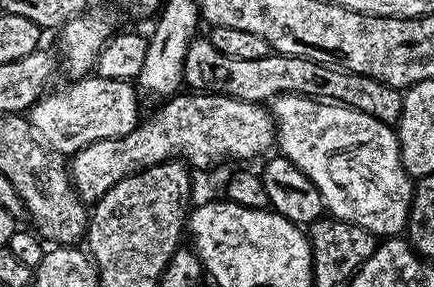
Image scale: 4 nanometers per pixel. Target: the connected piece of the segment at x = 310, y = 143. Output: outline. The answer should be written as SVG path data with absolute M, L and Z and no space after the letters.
M278 95L269 110L275 116L278 150L317 189L323 198L324 208L342 223L352 223L370 231L376 237L399 237L404 234L411 212L411 188L413 179L403 168L396 128L389 123L369 117L352 107L329 103L321 99L306 99L304 95Z

